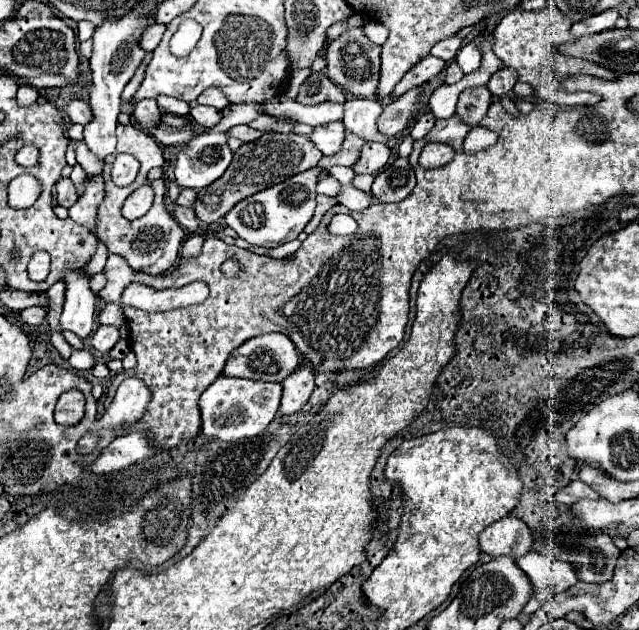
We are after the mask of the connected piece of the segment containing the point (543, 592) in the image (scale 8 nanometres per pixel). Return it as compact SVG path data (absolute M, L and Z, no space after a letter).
M529 551L527 555L515 559L517 565L521 565L521 569L527 573L527 577L533 583L535 595L533 601L529 601L525 605L525 613L535 613L535 603L537 607L543 605L547 599L551 599L557 593L563 593L565 589L569 589L571 585L577 583L577 575L575 575L575 567L567 561L559 561L559 559L549 559L545 555L541 555L539 551Z

